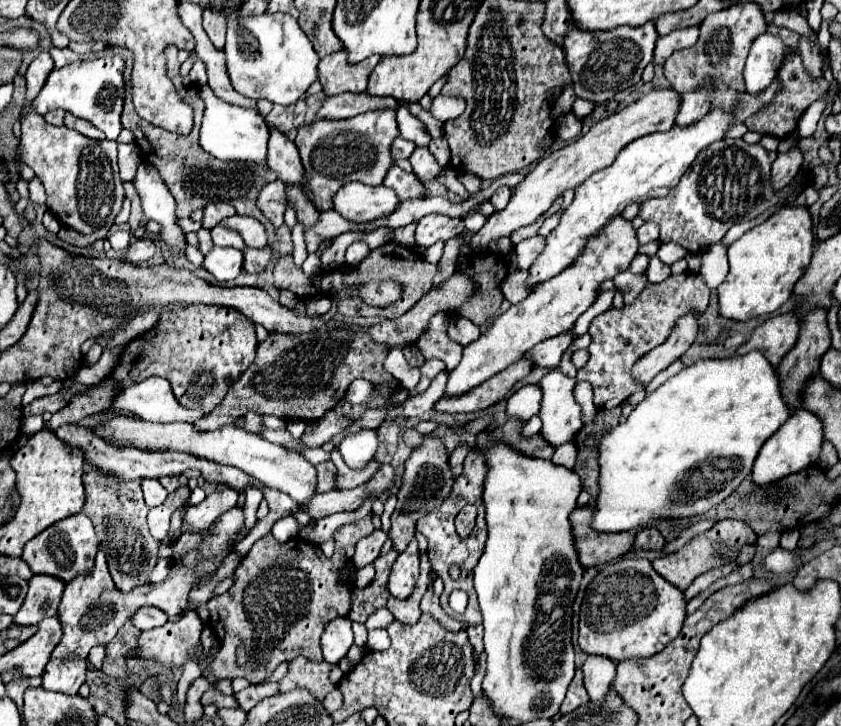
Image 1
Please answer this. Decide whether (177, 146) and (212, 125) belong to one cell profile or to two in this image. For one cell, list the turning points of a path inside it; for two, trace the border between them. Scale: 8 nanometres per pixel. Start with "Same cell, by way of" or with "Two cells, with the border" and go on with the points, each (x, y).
Two cells, with the border (197, 87), (198, 91), (196, 94), (201, 96), (201, 99), (205, 102), (199, 143), (214, 158), (235, 164)

